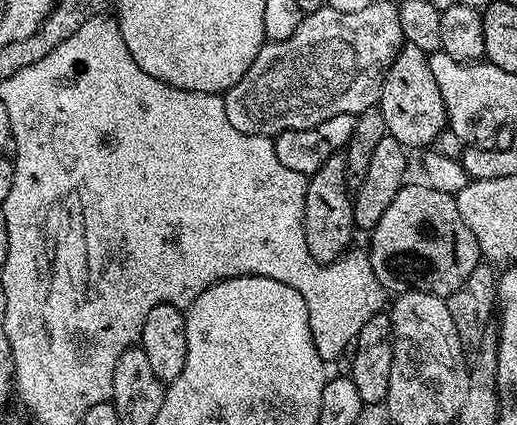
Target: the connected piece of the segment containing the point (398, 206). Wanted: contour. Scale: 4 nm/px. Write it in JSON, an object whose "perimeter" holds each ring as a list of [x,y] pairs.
{"perimeter":[[[418,182],[404,183],[397,197],[393,197],[389,209],[385,209],[381,221],[377,221],[377,225],[370,228],[369,254],[373,273],[387,293],[420,291],[446,297],[457,293],[457,289],[461,289],[461,285],[469,281],[469,273],[473,273],[473,269],[481,262],[479,246],[473,233],[469,233],[469,225],[461,221],[461,209],[457,209],[455,196],[441,193],[441,189],[433,189],[427,186],[426,182]]]}

